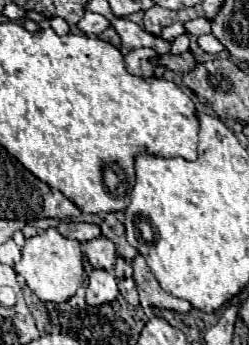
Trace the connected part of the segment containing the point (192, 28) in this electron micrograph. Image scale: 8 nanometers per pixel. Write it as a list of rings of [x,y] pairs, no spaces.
[[[199,17],[199,19],[193,19],[193,21],[187,21],[185,23],[185,31],[189,35],[199,35],[199,33],[209,33],[211,31],[211,21],[207,21],[205,17]]]

